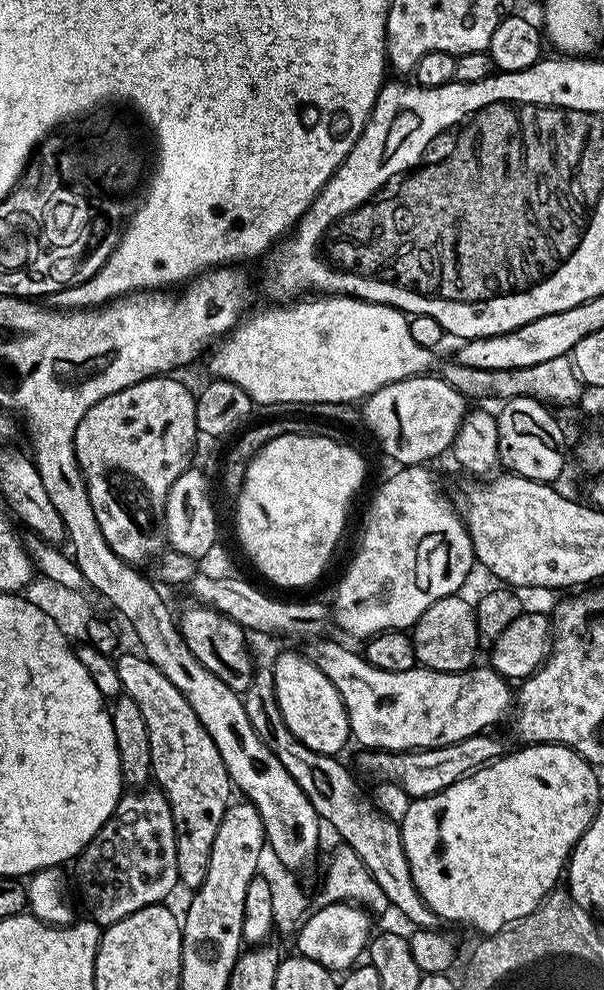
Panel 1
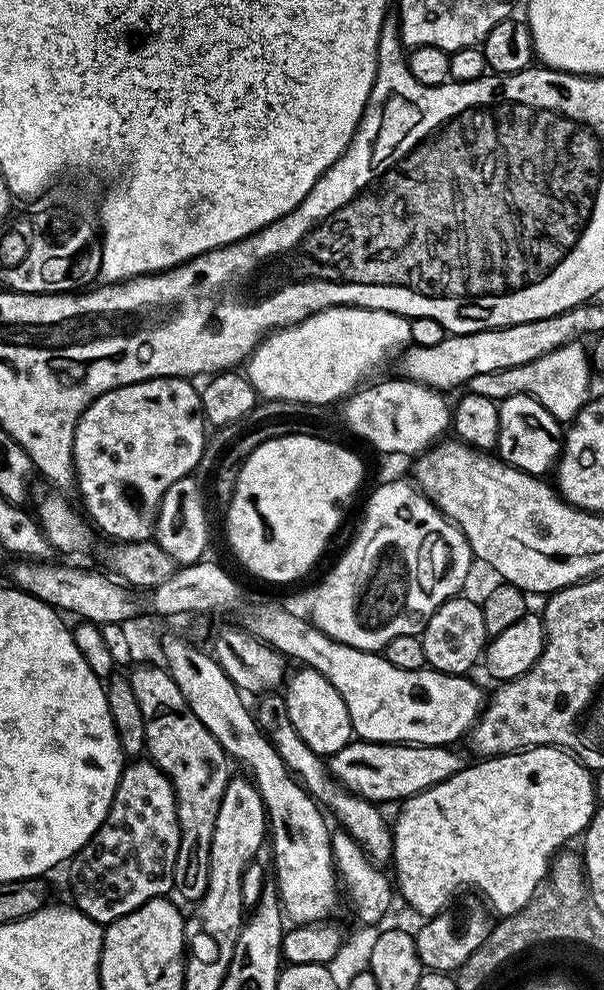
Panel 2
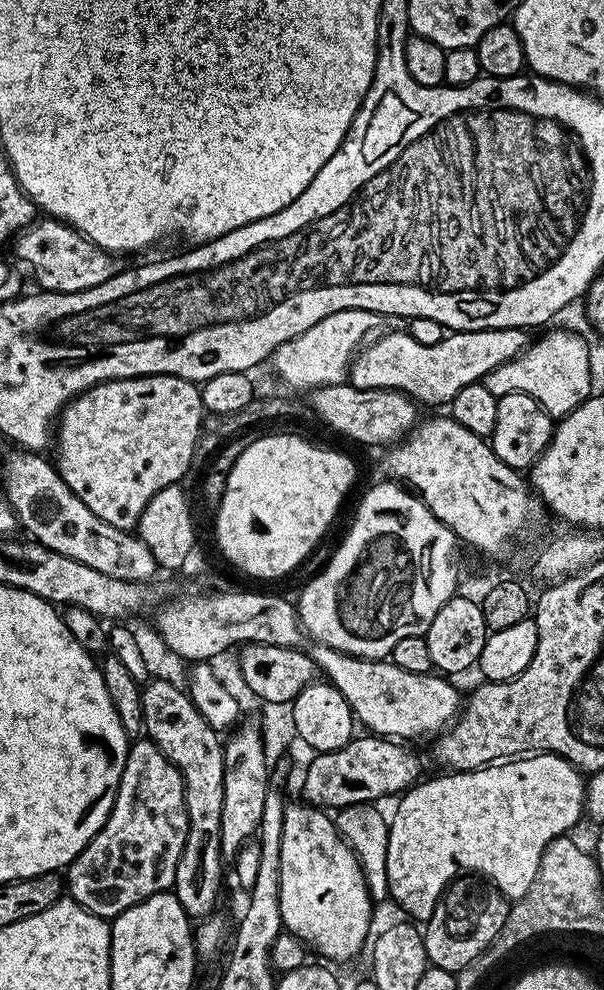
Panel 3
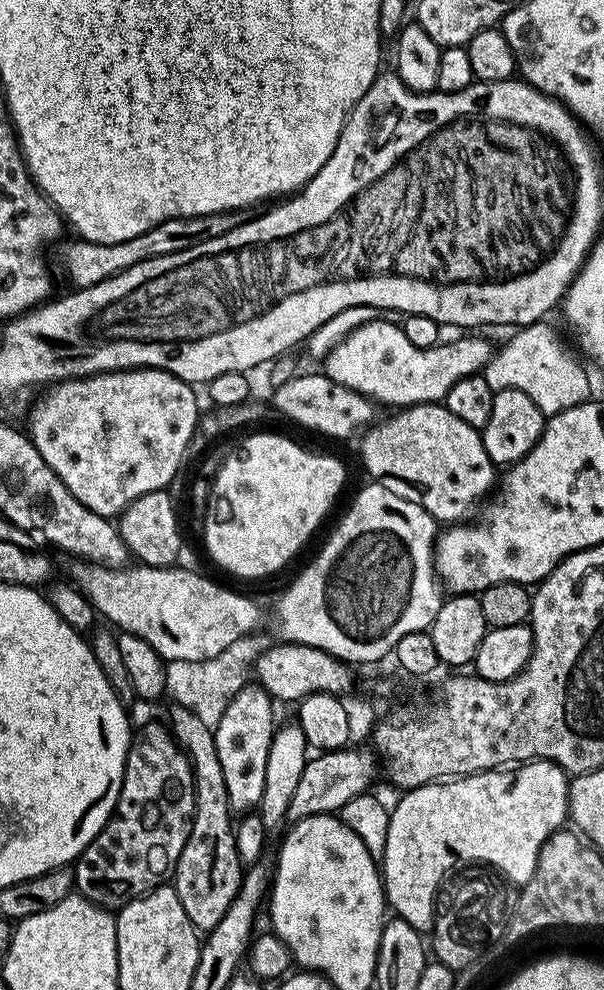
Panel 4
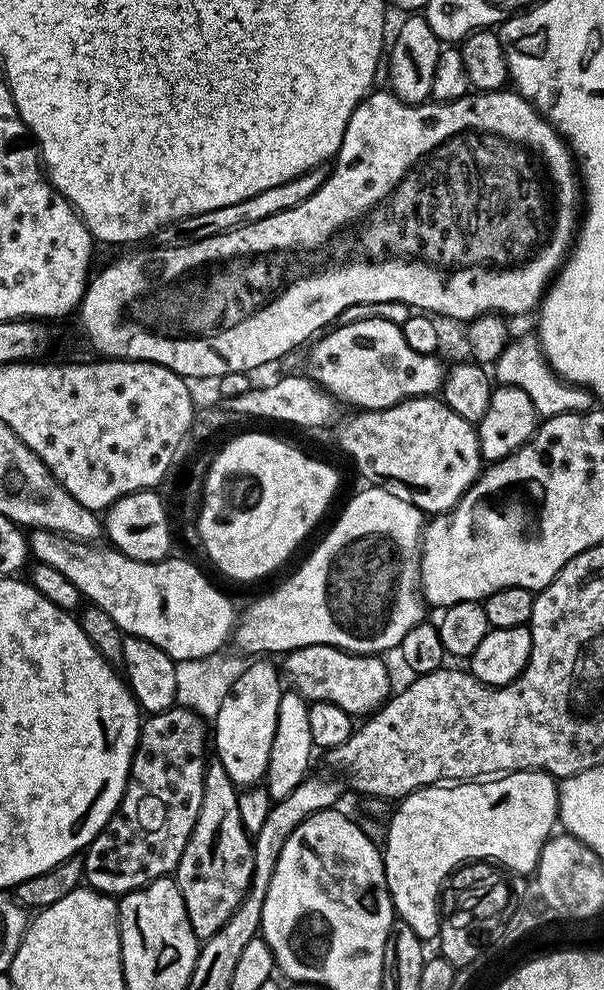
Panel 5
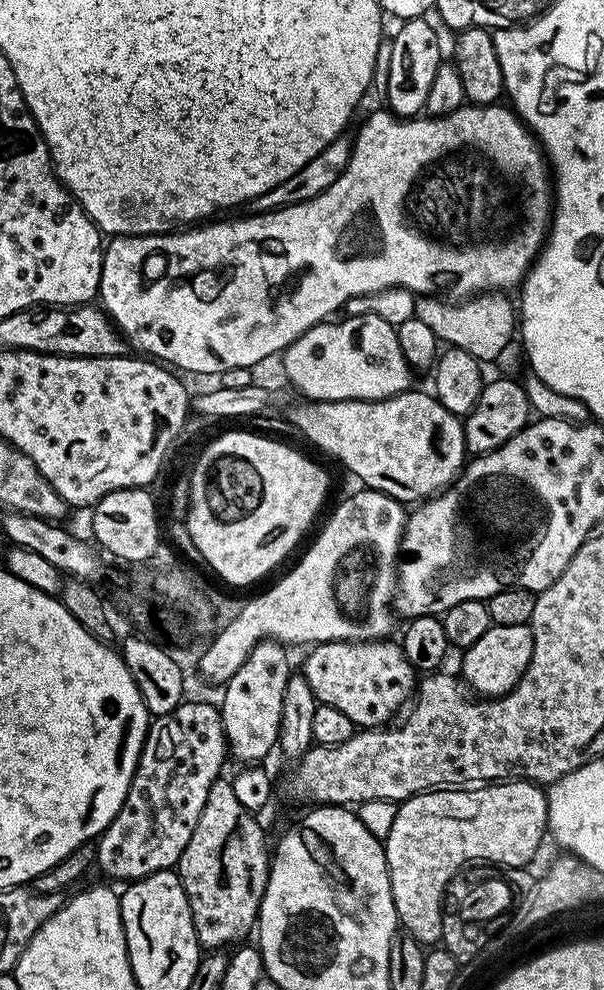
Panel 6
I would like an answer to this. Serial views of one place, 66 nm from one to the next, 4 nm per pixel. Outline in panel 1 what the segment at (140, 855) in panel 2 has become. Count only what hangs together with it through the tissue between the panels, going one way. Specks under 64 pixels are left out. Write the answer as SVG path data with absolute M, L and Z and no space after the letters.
M152 786L143 790L125 791L112 811L112 819L107 820L98 830L98 834L94 834L91 842L80 851L74 861L74 867L74 884L76 888L80 887L80 896L88 907L87 915L101 926L118 922L151 904L167 901L167 896L178 888L180 879L174 818L170 814L170 806L163 792Z

